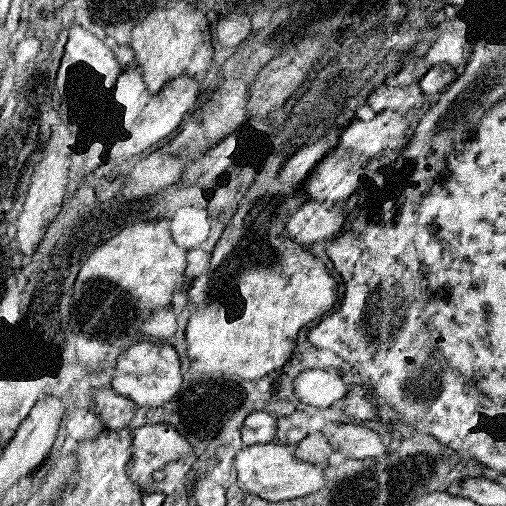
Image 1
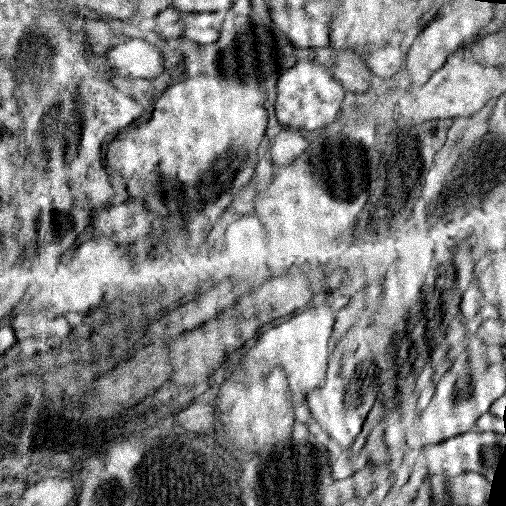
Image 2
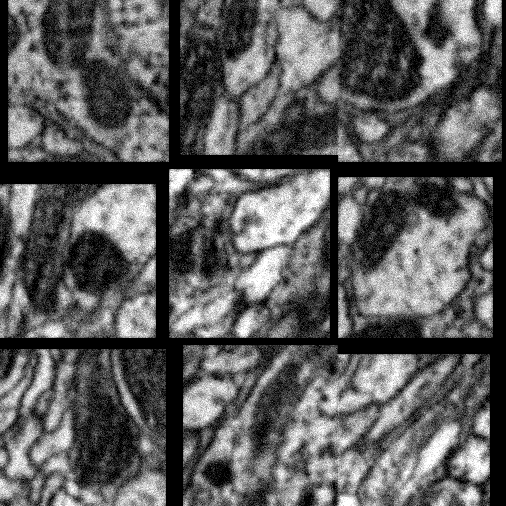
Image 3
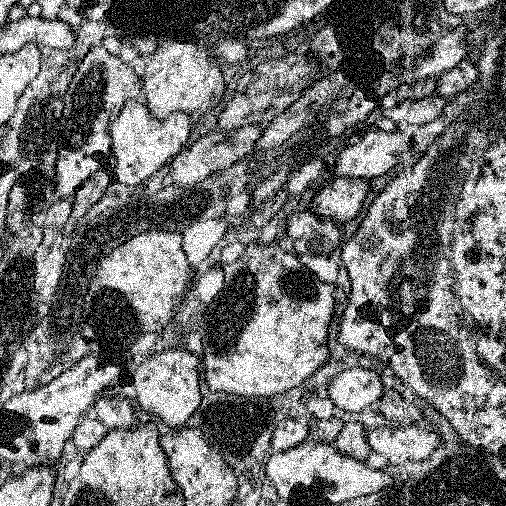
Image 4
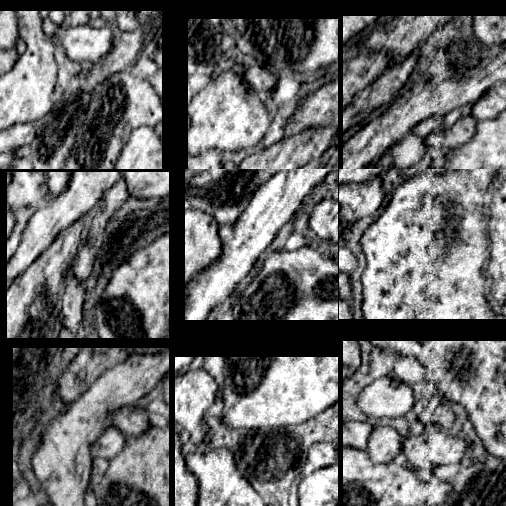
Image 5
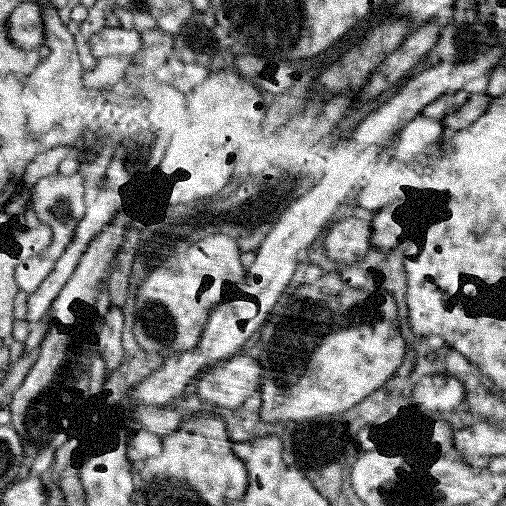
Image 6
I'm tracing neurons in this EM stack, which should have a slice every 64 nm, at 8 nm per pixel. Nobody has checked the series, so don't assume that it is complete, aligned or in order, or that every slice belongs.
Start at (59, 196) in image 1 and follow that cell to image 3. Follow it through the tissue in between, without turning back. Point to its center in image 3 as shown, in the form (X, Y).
(220, 137)

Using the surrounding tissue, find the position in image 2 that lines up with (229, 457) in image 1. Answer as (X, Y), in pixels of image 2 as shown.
(239, 4)

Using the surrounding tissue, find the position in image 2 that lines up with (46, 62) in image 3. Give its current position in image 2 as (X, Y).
(85, 115)

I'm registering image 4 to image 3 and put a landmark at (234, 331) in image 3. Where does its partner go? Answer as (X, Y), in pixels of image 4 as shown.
(438, 89)

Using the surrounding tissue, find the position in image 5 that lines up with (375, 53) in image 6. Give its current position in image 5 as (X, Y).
(365, 70)

